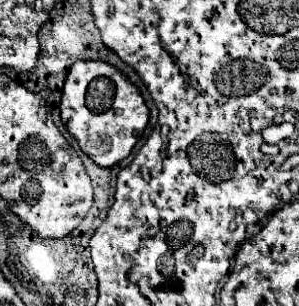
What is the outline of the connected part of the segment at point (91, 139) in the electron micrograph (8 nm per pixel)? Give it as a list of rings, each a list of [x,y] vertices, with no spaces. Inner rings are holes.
[[[77,61],[67,73],[59,107],[61,107],[61,119],[67,125],[69,133],[79,141],[79,147],[101,167],[113,167],[121,159],[125,159],[149,121],[149,109],[145,105],[141,91],[115,65],[107,61]],[[95,77],[107,77],[111,83],[115,83],[115,101],[103,113],[93,113],[85,105],[87,85]]]

